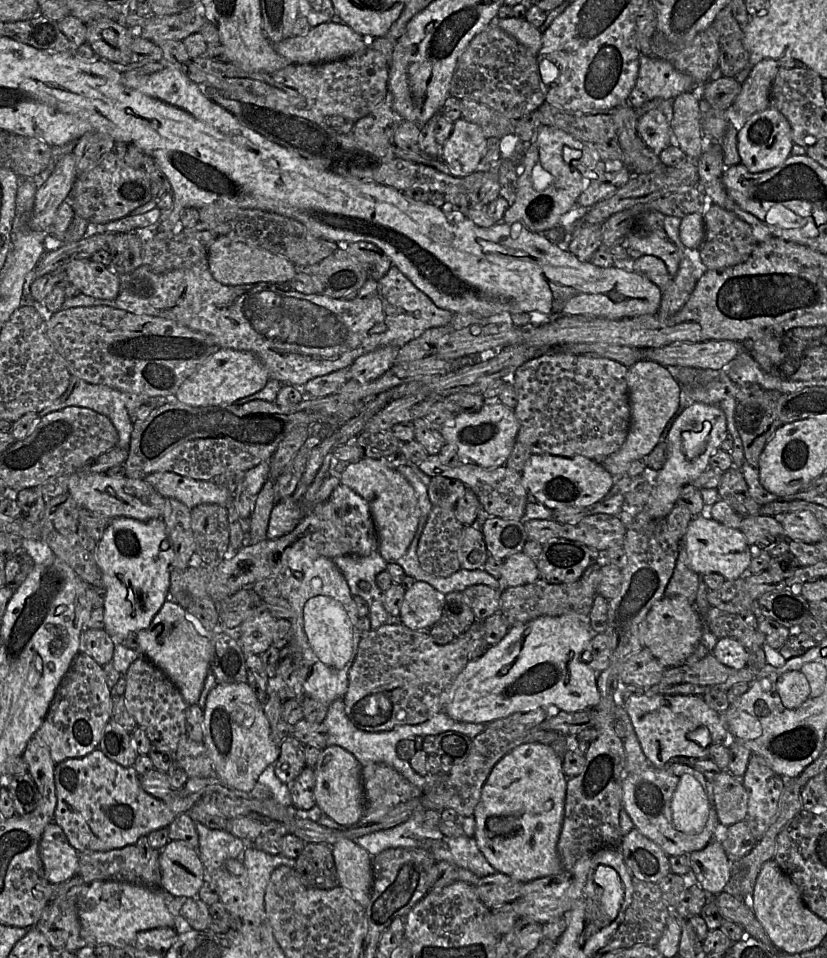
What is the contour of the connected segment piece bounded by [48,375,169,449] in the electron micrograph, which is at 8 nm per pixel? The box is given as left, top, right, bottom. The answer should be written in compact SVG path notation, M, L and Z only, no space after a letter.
M76 376L70 378L70 382L65 393L59 397L55 403L48 408L48 414L53 411L61 410L66 407L76 406L91 409L99 414L106 416L118 433L117 446L122 449L128 449L133 430L133 423L130 420L129 411L137 409L144 404L152 404L155 407L161 405L161 401L168 401L164 398L152 398L141 394L132 394L122 392L106 385L87 383Z

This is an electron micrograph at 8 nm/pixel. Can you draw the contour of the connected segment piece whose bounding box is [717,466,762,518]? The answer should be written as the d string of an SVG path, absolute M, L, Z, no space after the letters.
M732 466L723 473L717 490L719 492L720 499L726 501L741 517L744 518L761 515L762 506L750 496L748 485L744 479L744 476L736 467Z

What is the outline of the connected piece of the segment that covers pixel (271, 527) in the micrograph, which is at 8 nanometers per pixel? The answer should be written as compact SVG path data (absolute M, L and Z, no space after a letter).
M294 496L276 502L270 513L266 539L276 539L289 533L305 515L305 503L301 504Z

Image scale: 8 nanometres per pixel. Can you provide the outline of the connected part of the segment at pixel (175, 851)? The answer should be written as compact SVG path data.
M172 841L161 851L161 888L175 898L198 898L206 871L197 849L184 841Z

